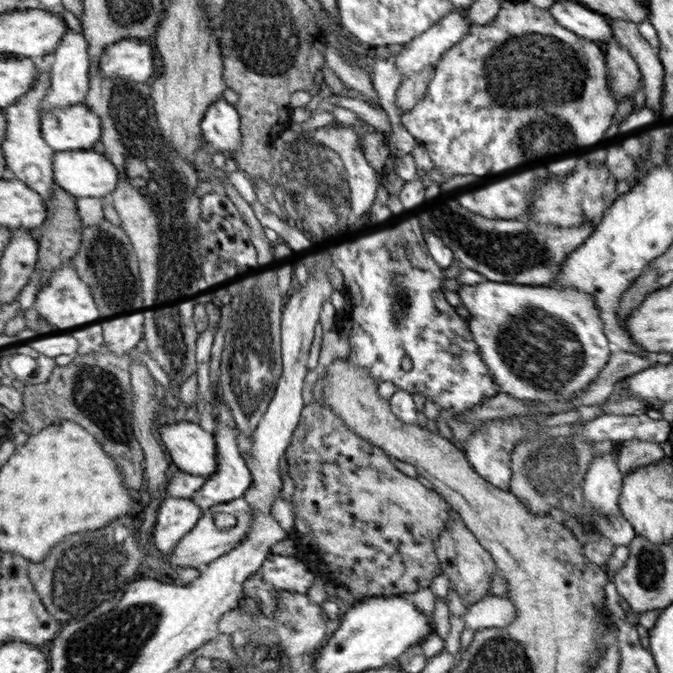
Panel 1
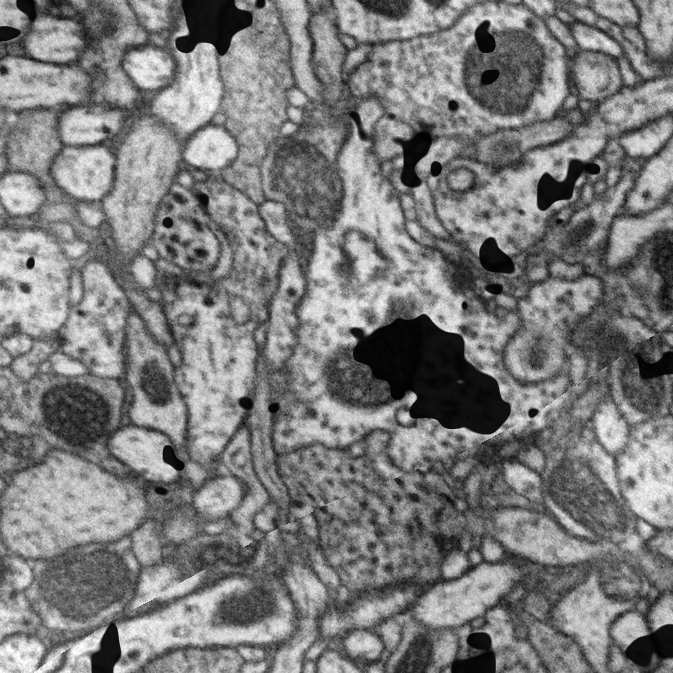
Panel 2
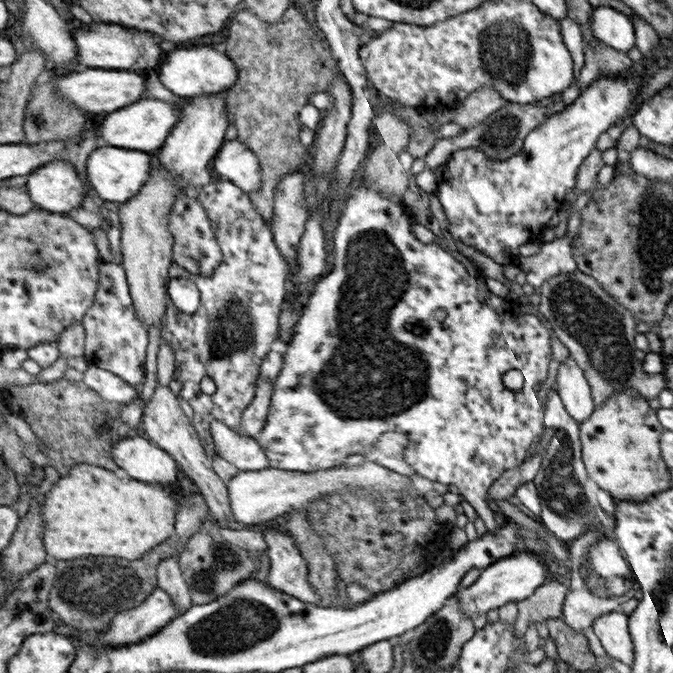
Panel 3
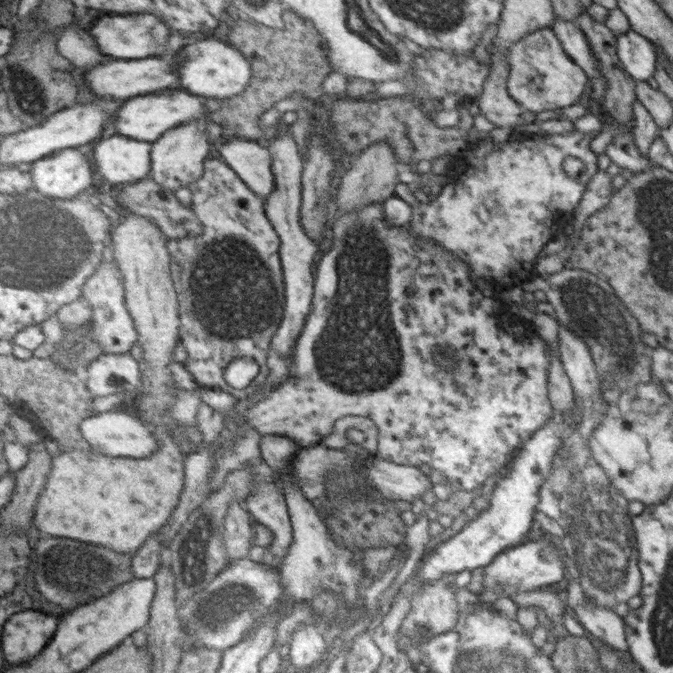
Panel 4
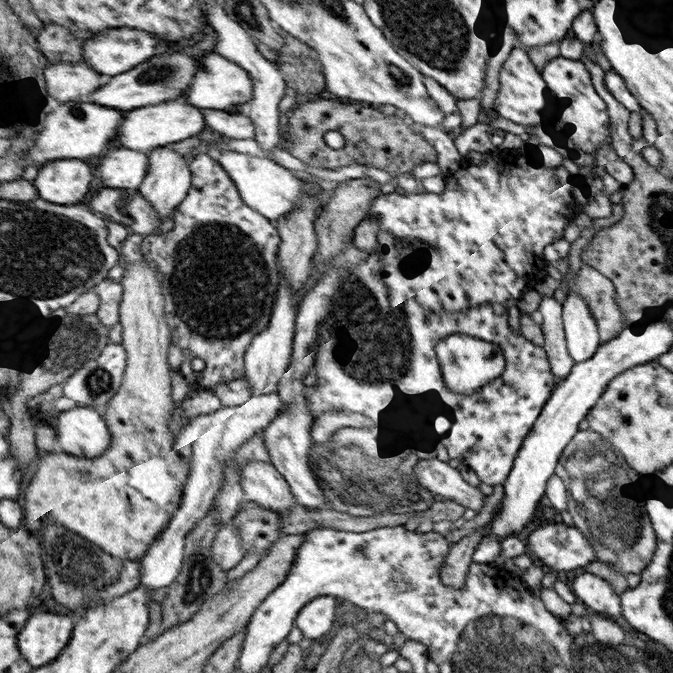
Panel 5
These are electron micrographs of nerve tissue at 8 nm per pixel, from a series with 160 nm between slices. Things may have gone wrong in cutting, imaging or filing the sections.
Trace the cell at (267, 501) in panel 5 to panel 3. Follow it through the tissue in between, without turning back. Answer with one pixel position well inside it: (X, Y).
(289, 573)

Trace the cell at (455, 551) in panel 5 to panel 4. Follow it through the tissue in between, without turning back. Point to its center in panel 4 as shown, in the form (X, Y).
(434, 612)

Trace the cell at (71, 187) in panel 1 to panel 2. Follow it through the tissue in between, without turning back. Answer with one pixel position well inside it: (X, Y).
(89, 174)

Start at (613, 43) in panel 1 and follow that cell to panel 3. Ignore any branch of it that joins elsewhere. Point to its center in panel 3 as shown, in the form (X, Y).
(599, 59)

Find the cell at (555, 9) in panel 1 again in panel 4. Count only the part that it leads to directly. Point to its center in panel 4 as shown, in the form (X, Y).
(636, 53)

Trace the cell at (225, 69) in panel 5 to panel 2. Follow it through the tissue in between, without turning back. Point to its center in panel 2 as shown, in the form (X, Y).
(152, 68)

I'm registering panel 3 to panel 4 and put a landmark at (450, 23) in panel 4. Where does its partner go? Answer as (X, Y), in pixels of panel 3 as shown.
(442, 11)

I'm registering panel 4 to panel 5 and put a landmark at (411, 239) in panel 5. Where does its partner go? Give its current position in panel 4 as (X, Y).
(420, 237)

